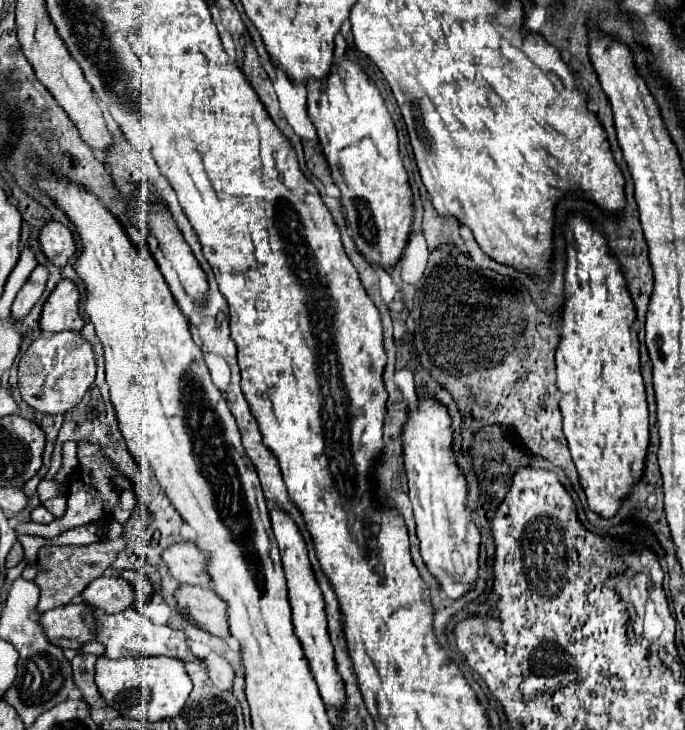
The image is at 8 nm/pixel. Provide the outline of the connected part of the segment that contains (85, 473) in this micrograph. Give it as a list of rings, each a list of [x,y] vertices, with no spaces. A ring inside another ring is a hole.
[[[80,444],[78,446],[78,460],[80,460],[80,466],[76,468],[76,472],[70,478],[66,514],[47,525],[37,524],[32,521],[21,522],[15,528],[16,533],[50,538],[59,535],[59,531],[76,528],[76,524],[98,522],[98,520],[106,518],[108,514],[112,514],[112,508],[118,504],[118,492],[114,492],[112,476],[120,474],[120,472],[116,472],[116,468],[104,458],[104,454],[100,452],[100,448],[96,448],[96,444]]]

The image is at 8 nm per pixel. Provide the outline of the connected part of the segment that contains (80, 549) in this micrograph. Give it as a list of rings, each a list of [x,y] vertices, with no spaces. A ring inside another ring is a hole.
[[[120,536],[114,542],[96,542],[90,546],[44,546],[38,550],[38,576],[34,582],[40,586],[40,604],[38,612],[64,606],[72,602],[74,596],[82,594],[84,588],[104,574],[104,570],[116,560],[118,552],[126,548],[126,536]]]

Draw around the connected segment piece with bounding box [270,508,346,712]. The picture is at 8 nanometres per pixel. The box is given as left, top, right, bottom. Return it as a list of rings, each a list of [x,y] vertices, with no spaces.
[[[272,508],[270,512],[272,518],[272,528],[274,528],[274,536],[280,548],[280,558],[282,558],[282,568],[284,568],[284,576],[286,576],[286,584],[288,584],[288,602],[292,608],[292,624],[294,624],[294,632],[302,644],[304,656],[308,660],[308,668],[312,672],[314,682],[318,684],[320,696],[324,700],[326,706],[330,706],[332,710],[344,710],[346,704],[346,690],[344,690],[344,680],[340,678],[338,670],[336,670],[336,660],[334,660],[334,648],[328,636],[328,628],[326,628],[326,612],[324,612],[324,598],[322,592],[316,584],[310,560],[308,560],[308,550],[304,544],[304,538],[298,530],[298,526],[288,520],[286,516],[282,516],[280,508]]]

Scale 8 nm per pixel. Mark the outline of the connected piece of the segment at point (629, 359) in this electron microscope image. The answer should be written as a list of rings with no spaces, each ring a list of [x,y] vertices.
[[[576,214],[568,218],[566,242],[566,304],[562,312],[562,336],[556,352],[556,386],[560,390],[560,412],[564,416],[564,436],[568,440],[580,484],[586,492],[588,508],[602,518],[612,518],[620,510],[622,502],[630,496],[632,486],[640,482],[650,444],[646,392],[640,374],[640,344],[638,332],[632,328],[636,320],[636,310],[632,298],[628,296],[616,258],[610,254],[602,232],[596,232],[596,228],[582,214]]]

